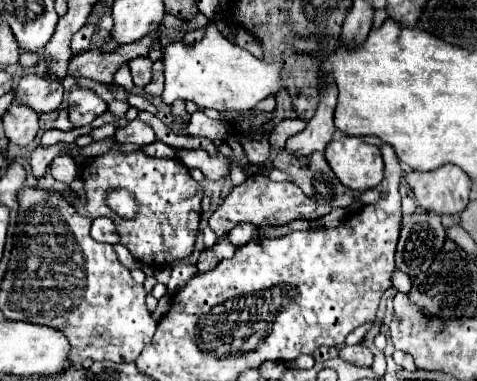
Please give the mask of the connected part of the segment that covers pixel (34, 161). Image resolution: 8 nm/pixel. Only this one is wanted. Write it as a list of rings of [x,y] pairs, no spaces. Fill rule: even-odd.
[[[54,144],[54,146],[38,146],[38,148],[32,152],[32,156],[30,156],[30,164],[32,164],[34,176],[36,176],[36,178],[42,178],[44,172],[46,172],[46,168],[50,166],[50,162],[52,162],[54,158],[62,156],[62,154],[68,154],[68,156],[70,156],[70,152],[68,152],[66,146],[58,146],[58,144]]]

